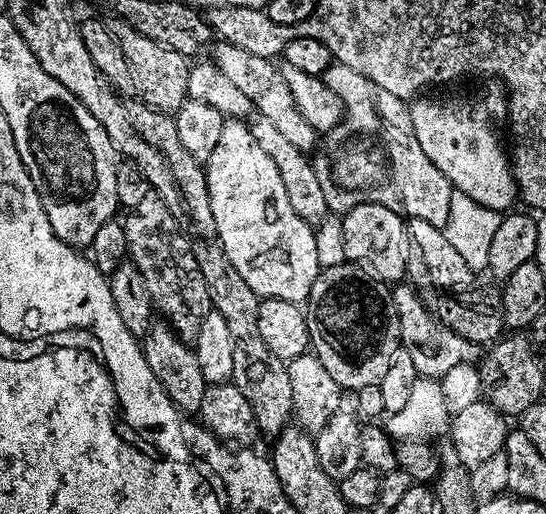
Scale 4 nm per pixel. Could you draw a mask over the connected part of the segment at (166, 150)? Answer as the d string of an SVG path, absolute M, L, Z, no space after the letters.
M133 100L127 102L127 111L129 112L129 121L133 123L133 128L137 128L137 132L145 140L149 140L149 144L153 144L158 148L165 160L169 164L169 170L173 172L173 178L179 189L179 196L182 205L187 206L187 210L191 213L191 222L195 225L195 230L199 233L198 237L203 240L211 240L215 238L215 221L213 220L213 208L209 208L209 184L207 183L207 171L204 163L199 162L193 156L193 152L189 152L184 147L179 133L177 133L177 124L174 117L160 110L155 110L149 103L142 100Z

